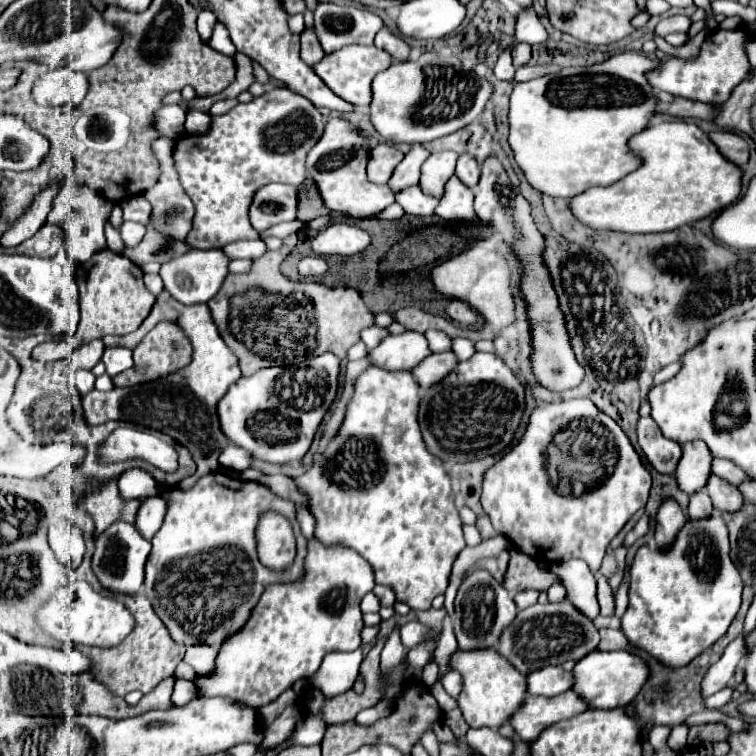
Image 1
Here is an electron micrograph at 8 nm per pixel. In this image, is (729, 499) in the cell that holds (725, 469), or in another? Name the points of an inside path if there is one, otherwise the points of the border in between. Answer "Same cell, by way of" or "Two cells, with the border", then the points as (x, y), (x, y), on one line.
Two cells, with the border (711, 474), (715, 474), (716, 476), (719, 476), (720, 478), (727, 480), (730, 484), (737, 486)

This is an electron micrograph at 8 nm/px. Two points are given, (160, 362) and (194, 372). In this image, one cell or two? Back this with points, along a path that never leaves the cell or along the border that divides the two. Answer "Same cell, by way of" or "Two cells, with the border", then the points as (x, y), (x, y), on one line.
Two cells, with the border (120, 387), (132, 387), (133, 385), (144, 384), (144, 382), (151, 382), (174, 373), (176, 370), (185, 368), (191, 362), (192, 348)

